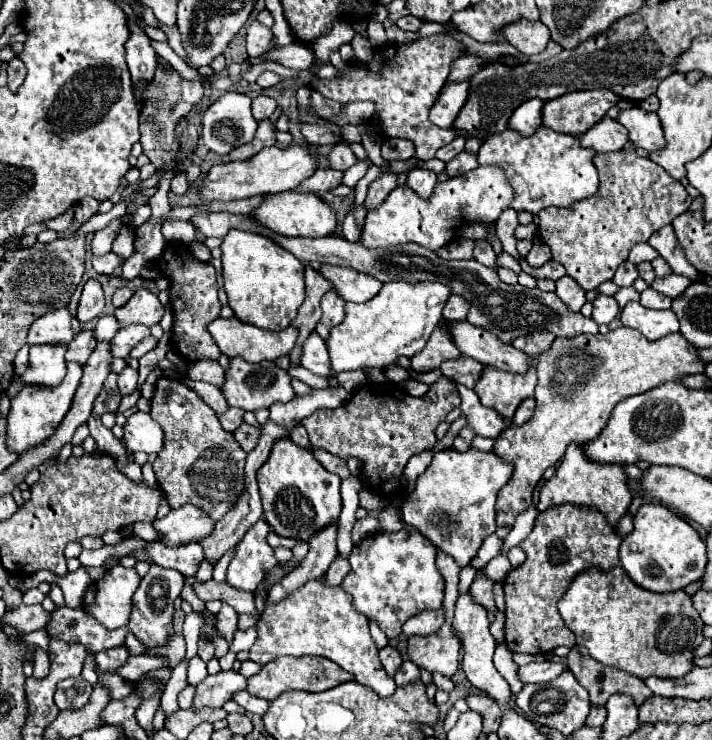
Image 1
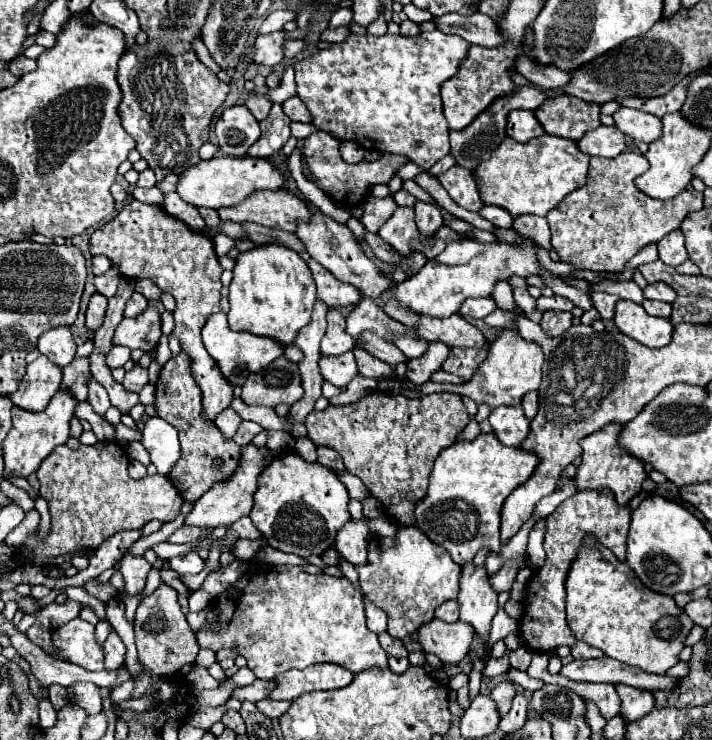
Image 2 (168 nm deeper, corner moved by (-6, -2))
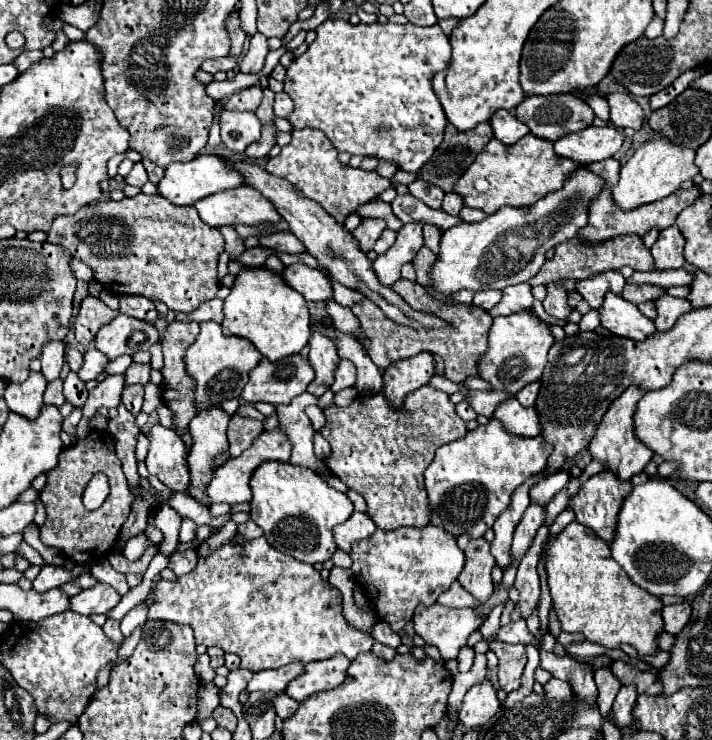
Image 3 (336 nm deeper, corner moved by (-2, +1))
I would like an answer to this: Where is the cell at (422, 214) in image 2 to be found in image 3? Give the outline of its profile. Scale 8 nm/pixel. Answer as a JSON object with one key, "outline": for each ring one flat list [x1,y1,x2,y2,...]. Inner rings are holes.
{"outline":[[407,223,397,231,397,241,395,245,379,255,373,261,373,271,379,275,379,283,387,283,393,285,399,277,401,277,401,267,405,263,409,263,415,253,423,247,423,223]]}

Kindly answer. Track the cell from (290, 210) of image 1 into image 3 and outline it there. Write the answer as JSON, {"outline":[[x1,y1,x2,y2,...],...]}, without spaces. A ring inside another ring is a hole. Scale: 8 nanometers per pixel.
{"outline":[[235,187,229,191,219,191,199,199,193,205,199,211,199,217,209,227,223,225,273,225,281,221,281,215,275,211,269,201,251,187]]}

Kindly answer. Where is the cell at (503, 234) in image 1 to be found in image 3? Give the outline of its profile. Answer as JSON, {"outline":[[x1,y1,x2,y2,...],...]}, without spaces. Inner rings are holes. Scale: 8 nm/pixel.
{"outline":[[463,207,461,213,459,213,459,219,461,221,467,221,467,223,475,223,479,219,485,219,487,215,483,211,477,211,477,209,469,209,469,207]]}

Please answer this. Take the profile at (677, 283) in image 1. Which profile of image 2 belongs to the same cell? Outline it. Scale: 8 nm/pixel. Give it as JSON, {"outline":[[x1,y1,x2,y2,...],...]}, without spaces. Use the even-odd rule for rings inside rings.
{"outline":[[653,282,653,284,647,284,647,288,643,290,645,298,651,298,651,300,663,300,663,302,673,302,677,298,677,292,665,284,665,282]]}

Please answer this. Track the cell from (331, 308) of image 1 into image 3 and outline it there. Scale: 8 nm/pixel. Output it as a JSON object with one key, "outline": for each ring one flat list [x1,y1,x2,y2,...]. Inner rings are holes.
{"outline":[[313,331,309,347,311,347,309,361,315,369,315,379,307,387,307,393,321,397,333,385,333,375,335,375,335,369,339,363,339,355,337,355,335,341,317,331]]}

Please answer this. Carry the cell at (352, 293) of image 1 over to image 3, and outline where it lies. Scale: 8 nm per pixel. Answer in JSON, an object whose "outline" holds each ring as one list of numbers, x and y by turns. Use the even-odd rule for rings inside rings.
{"outline":[[303,263,289,265,281,271,281,277,289,287,293,287,297,293,305,297,305,301,325,301,331,297,331,285,329,277,319,273,317,269,311,269]]}

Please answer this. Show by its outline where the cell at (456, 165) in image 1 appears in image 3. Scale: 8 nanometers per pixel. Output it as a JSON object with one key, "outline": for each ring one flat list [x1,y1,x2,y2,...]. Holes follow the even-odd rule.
{"outline":[[457,193,445,195,443,205,441,205,441,209,443,209,445,213,449,213,449,215,459,215,461,207,463,207,463,199,461,199,461,195,457,195]]}

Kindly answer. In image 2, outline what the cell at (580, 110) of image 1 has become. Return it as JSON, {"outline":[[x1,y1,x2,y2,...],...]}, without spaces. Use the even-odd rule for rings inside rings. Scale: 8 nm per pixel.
{"outline":[[573,96,549,98,543,106,535,110,535,116,545,128,545,132,573,140,579,140,583,138,585,132,599,128,601,124,599,114,601,114,599,104,595,102,589,104]]}

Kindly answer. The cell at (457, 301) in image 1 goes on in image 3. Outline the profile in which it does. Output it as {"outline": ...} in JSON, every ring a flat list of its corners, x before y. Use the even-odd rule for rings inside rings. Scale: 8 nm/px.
{"outline":[[481,291,481,293,475,293,475,299,473,299,473,305,489,311,491,307,495,307,503,297,503,291]]}

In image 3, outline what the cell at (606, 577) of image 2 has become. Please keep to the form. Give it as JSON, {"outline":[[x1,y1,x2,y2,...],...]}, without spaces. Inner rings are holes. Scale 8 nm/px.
{"outline":[[571,521,547,543,543,563,553,607,563,631,583,633,585,639,609,649,619,649,621,643,629,643,641,657,659,651,655,639,663,631,661,599,637,587,615,563,609,545,589,527]]}

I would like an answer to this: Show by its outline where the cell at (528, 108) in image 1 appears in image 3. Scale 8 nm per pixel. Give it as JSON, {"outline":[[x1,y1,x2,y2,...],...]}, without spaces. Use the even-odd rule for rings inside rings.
{"outline":[[497,109,493,113,493,117,489,119,489,123,491,123,491,129,493,129,493,137,499,139,503,145,513,145,523,135,529,133,527,125,517,121,517,117,511,111,505,111,505,109]]}

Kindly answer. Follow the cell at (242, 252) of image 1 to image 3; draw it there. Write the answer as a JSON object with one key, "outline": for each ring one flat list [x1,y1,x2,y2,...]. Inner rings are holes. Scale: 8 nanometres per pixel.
{"outline":[[255,267,255,269,243,269,235,285,225,299,225,321,223,321,223,333,227,337,243,337,251,341,257,351,269,359,271,363,297,355,309,341,309,309,305,299,293,291,291,287,285,285,281,275,265,269,265,267]]}

